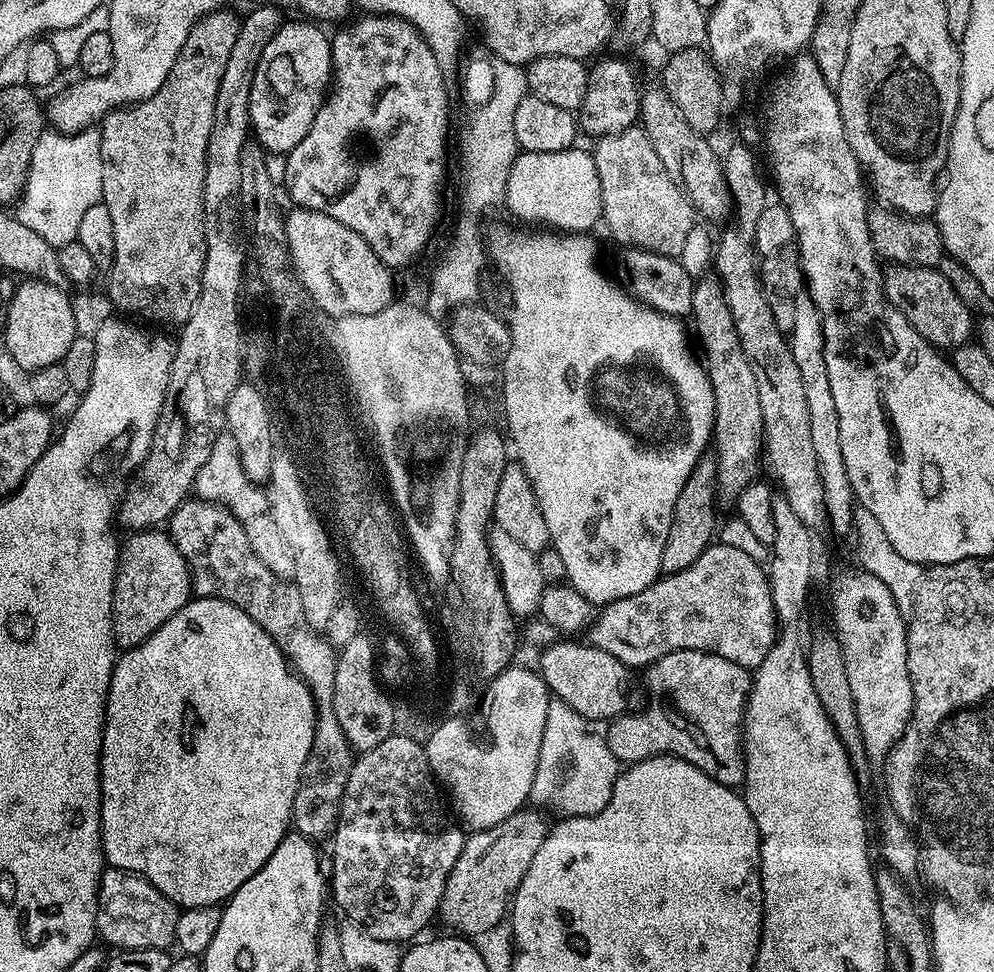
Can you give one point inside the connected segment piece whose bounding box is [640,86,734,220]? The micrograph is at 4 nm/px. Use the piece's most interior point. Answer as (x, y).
(688, 157)

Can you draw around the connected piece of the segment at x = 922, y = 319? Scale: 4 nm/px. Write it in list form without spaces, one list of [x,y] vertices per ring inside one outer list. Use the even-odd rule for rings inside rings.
[[[889,263],[882,272],[884,278],[884,292],[888,301],[898,309],[926,338],[926,342],[937,350],[955,350],[971,341],[974,336],[973,313],[964,305],[962,298],[950,286],[950,282],[941,274],[939,267],[923,268],[913,264]]]

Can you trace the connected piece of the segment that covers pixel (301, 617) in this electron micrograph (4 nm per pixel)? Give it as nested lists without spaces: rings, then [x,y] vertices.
[[[189,498],[170,521],[170,535],[183,554],[192,574],[192,591],[197,597],[217,596],[219,600],[238,606],[279,646],[285,660],[304,681],[316,703],[316,730],[298,790],[294,794],[291,827],[313,842],[327,841],[336,831],[340,817],[342,794],[354,759],[354,749],[338,722],[334,711],[334,670],[337,649],[327,635],[313,628],[302,608],[302,594],[298,594],[291,579],[274,574],[250,546],[242,521],[231,508],[213,500]]]

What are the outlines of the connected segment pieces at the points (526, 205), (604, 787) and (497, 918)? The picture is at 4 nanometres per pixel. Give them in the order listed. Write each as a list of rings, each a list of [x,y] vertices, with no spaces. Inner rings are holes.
[[[573,146],[553,152],[521,151],[510,170],[503,203],[520,220],[537,220],[537,225],[564,234],[584,234],[602,220],[602,186],[591,151]]]
[[[551,701],[534,773],[530,797],[533,805],[553,804],[565,817],[593,816],[608,805],[622,765],[608,749],[607,739],[592,728],[589,720],[566,702]]]
[[[524,806],[497,825],[473,831],[465,839],[462,854],[458,862],[454,862],[450,878],[446,878],[446,890],[438,913],[441,921],[457,924],[461,928],[457,929],[468,938],[484,936],[494,931],[503,920],[505,923],[512,897],[522,878],[526,878],[526,870],[530,870],[530,862],[534,862],[534,854],[538,854],[550,831],[550,823],[540,812],[543,811]]]

